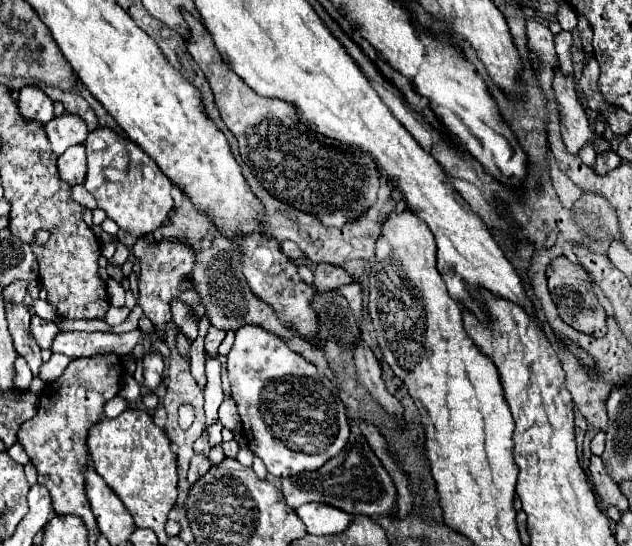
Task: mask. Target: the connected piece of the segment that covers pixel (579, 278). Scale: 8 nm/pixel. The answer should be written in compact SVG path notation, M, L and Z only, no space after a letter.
M560 256L560 258L552 260L552 264L546 270L546 276L548 276L548 288L550 288L554 304L558 306L560 318L578 332L584 332L584 334L596 336L596 338L604 338L608 316L592 290L588 272L580 264L572 264L566 256Z

